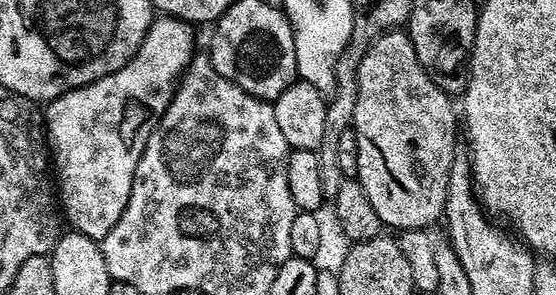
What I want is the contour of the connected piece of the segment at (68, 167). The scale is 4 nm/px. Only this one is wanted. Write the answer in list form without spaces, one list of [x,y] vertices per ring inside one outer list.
[[[159,16],[150,24],[150,30],[144,35],[144,43],[140,43],[134,58],[120,67],[120,71],[68,91],[45,106],[44,128],[48,149],[56,166],[60,209],[65,220],[66,217],[70,220],[69,228],[73,232],[83,233],[94,241],[101,242],[108,231],[116,227],[116,219],[124,215],[124,207],[132,191],[132,179],[136,175],[136,167],[142,158],[146,140],[150,138],[154,126],[174,98],[174,90],[177,89],[187,65],[196,56],[194,33],[190,29],[193,28],[189,21],[181,21],[179,17]]]

